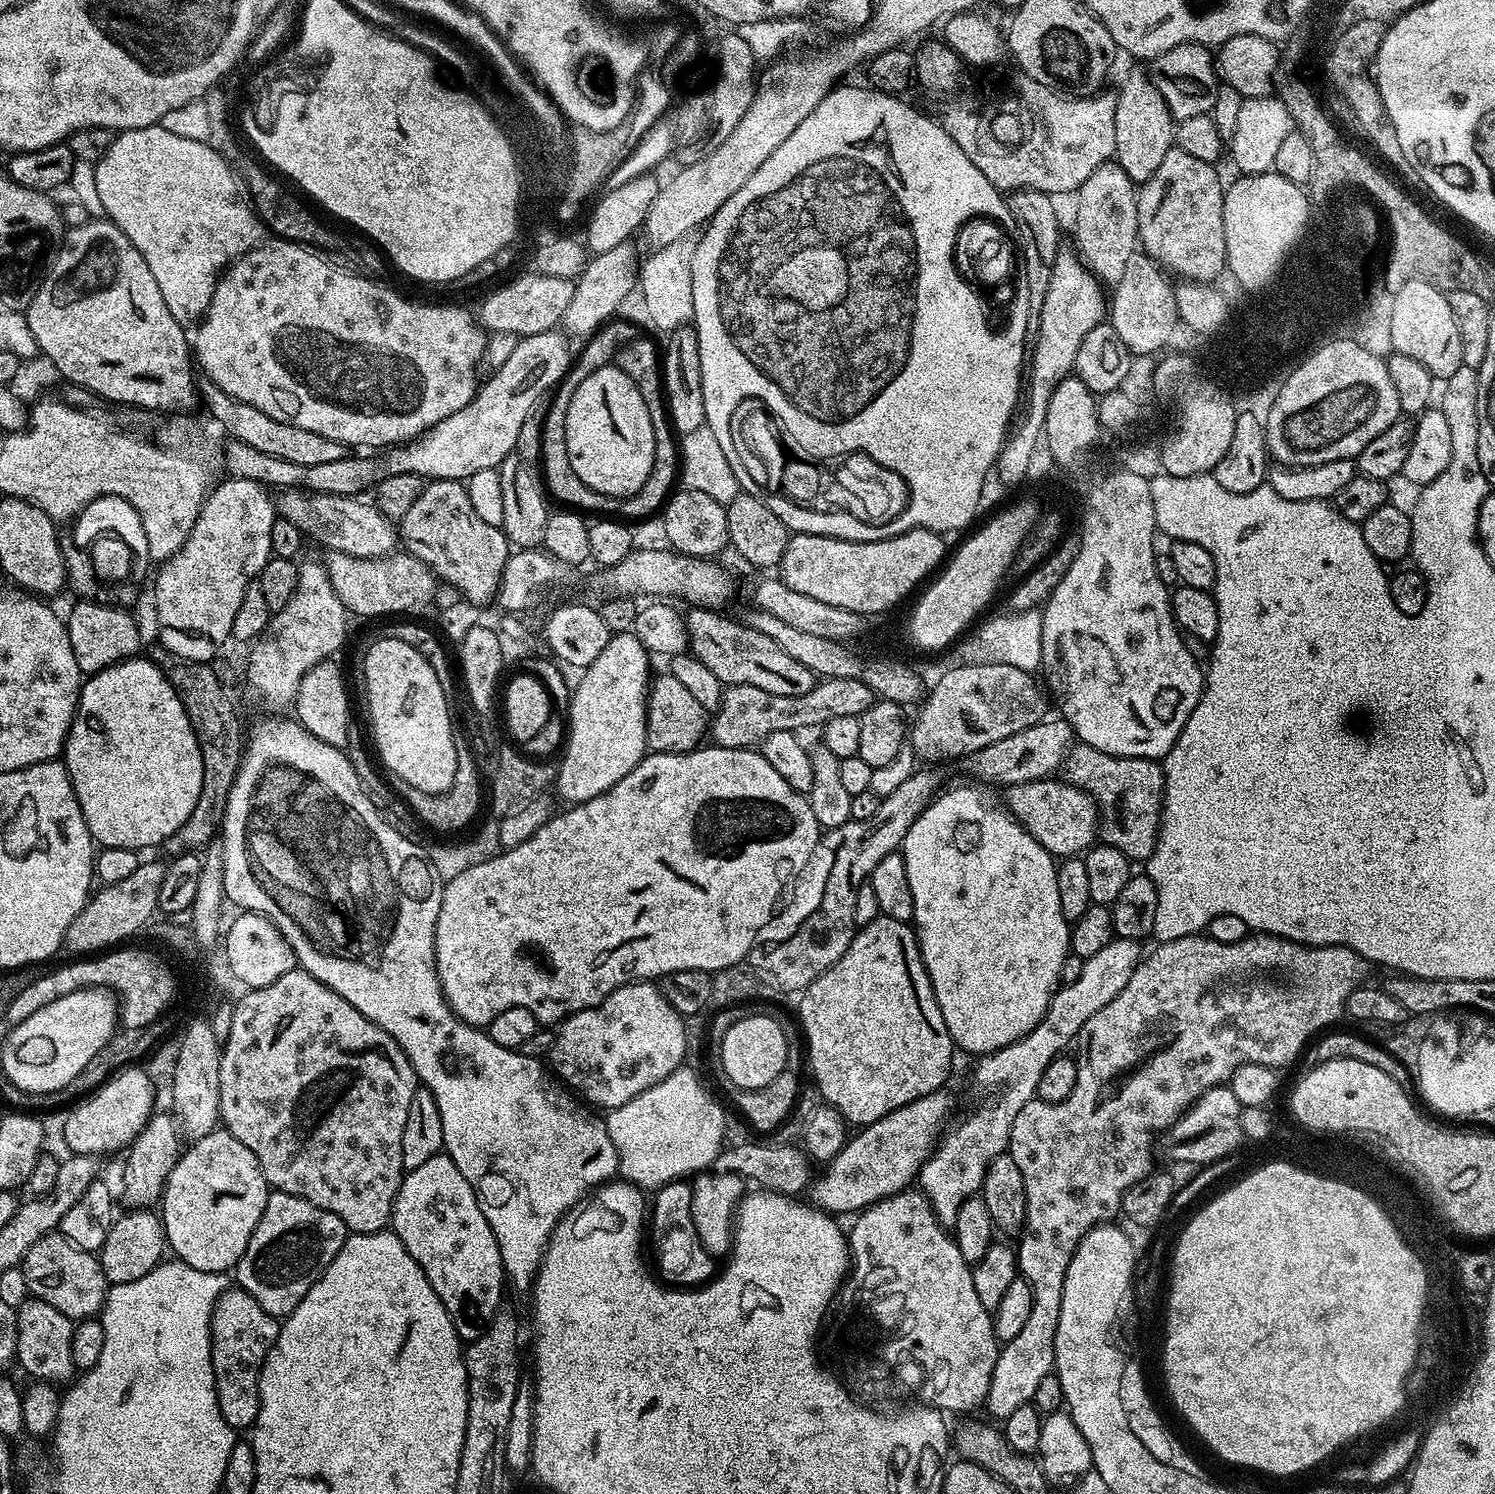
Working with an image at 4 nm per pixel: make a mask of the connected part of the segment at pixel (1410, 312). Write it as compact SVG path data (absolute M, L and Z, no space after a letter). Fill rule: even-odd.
M1409 279L1400 284L1394 292L1393 314L1389 319L1390 338L1395 351L1422 362L1422 366L1426 366L1433 377L1447 378L1462 367L1464 355L1450 302L1447 295L1439 290L1435 283L1426 281Z

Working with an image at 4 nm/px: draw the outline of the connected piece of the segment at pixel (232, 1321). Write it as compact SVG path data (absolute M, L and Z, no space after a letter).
M239 1286L225 1287L212 1311L212 1369L222 1418L233 1430L251 1429L260 1409L260 1369L280 1333L281 1321L266 1314Z

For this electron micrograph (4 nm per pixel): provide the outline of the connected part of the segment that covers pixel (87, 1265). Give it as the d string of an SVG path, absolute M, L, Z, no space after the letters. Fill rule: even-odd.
M59 1232L45 1234L36 1241L24 1256L20 1267L27 1280L29 1293L74 1322L95 1317L107 1301L108 1283L99 1259L93 1253L74 1247Z

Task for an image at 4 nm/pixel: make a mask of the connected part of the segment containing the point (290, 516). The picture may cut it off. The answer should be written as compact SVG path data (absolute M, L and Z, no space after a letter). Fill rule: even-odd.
M284 490L275 497L274 503L279 519L294 522L305 534L314 534L325 544L325 549L371 560L393 555L398 548L397 525L384 517L376 506L362 501L351 496L309 495L304 490Z

